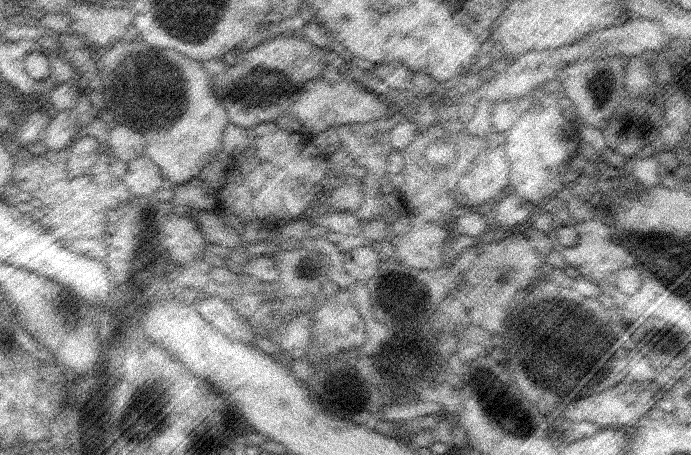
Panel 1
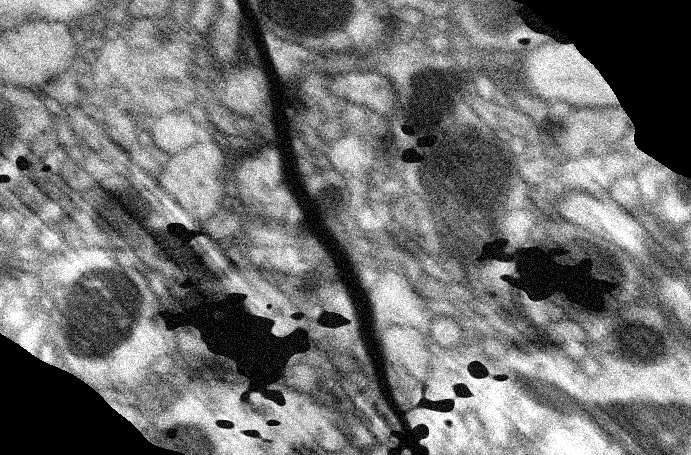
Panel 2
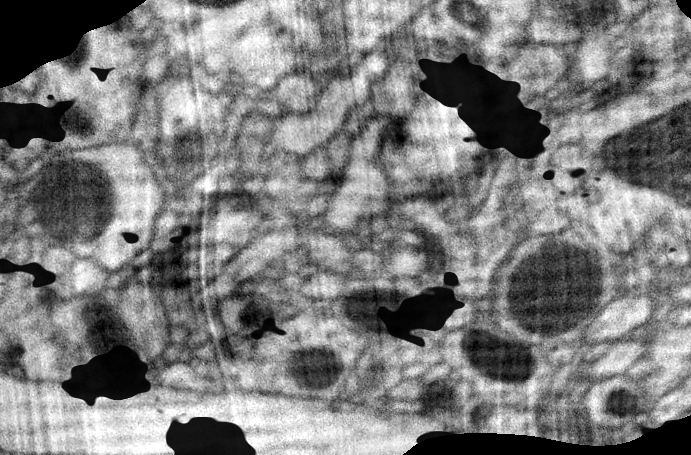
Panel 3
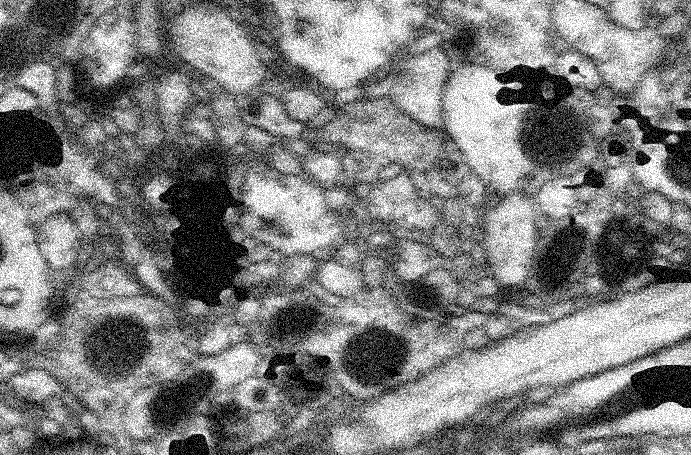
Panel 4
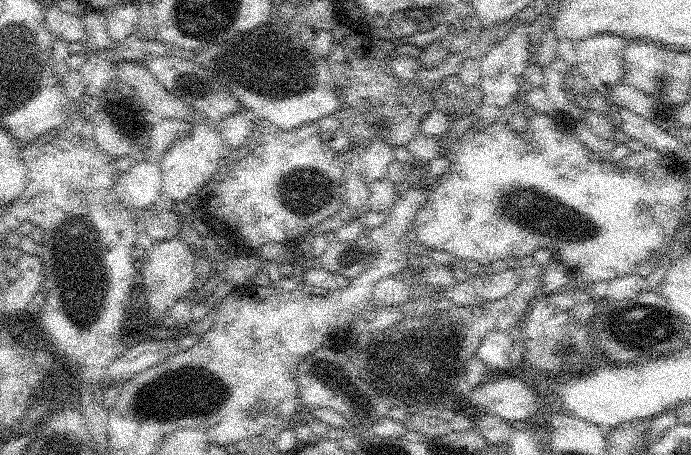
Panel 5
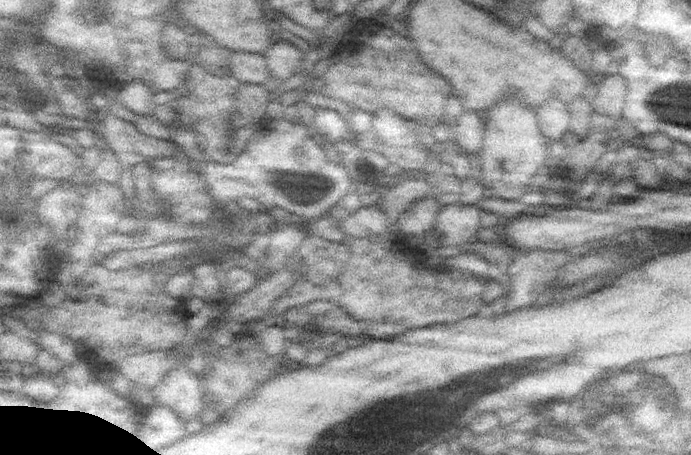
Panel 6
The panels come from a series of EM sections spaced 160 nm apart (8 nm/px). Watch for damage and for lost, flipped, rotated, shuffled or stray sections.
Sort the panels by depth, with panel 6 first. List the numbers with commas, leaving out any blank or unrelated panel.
6, 4, 3, 1, 2, 5

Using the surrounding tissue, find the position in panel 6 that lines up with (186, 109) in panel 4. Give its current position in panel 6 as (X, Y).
(173, 66)

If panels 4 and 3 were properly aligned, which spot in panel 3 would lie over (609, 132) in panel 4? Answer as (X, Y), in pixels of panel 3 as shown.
(18, 217)

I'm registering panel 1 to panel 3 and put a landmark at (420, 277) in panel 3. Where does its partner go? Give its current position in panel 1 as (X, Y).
(435, 275)

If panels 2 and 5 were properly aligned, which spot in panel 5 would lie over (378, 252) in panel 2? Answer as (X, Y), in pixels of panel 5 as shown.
(404, 255)

